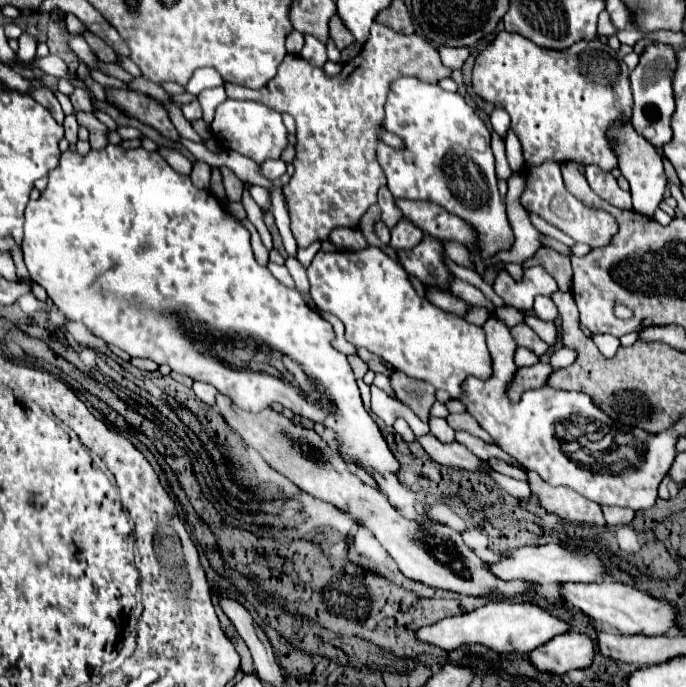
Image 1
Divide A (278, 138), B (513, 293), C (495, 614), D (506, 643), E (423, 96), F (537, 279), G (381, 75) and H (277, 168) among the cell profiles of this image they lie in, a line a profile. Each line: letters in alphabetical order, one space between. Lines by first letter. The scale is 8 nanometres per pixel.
A
B F
C D
E
G
H

